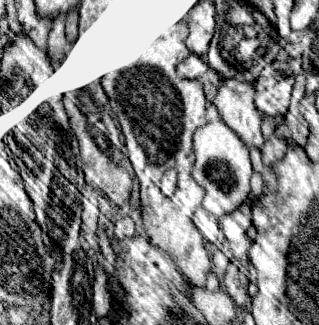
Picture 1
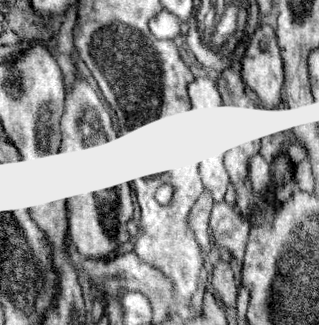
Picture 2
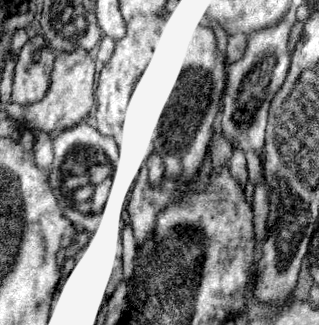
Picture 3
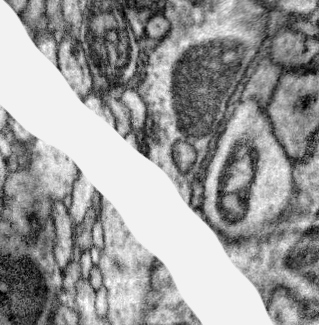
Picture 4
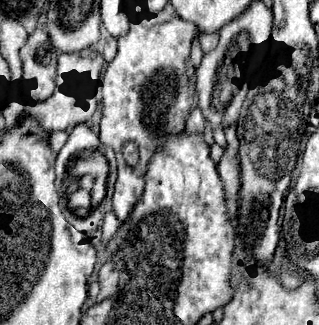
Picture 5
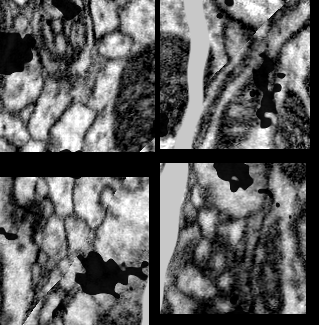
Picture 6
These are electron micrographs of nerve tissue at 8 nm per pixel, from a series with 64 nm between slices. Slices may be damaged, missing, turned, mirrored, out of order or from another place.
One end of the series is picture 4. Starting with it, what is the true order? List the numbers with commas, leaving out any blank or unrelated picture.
4, 2, 6, 1, 3, 5

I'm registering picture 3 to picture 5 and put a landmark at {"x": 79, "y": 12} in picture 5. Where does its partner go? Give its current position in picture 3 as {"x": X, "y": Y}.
{"x": 73, "y": 15}

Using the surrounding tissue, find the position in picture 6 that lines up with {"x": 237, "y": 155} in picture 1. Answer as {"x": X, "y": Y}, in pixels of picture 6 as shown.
{"x": 52, "y": 144}

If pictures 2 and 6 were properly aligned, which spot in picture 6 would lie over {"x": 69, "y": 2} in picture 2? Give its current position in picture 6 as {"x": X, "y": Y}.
{"x": 241, "y": 18}

